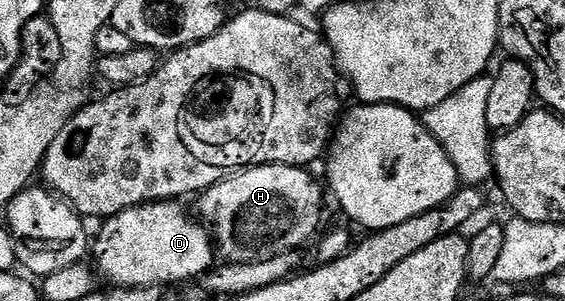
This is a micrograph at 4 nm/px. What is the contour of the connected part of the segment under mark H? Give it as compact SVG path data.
M252 165L250 169L224 176L222 181L206 190L198 198L199 213L209 226L218 256L232 265L268 261L282 253L295 253L311 236L314 238L323 193L318 183L307 173L310 172L306 168L297 165Z

